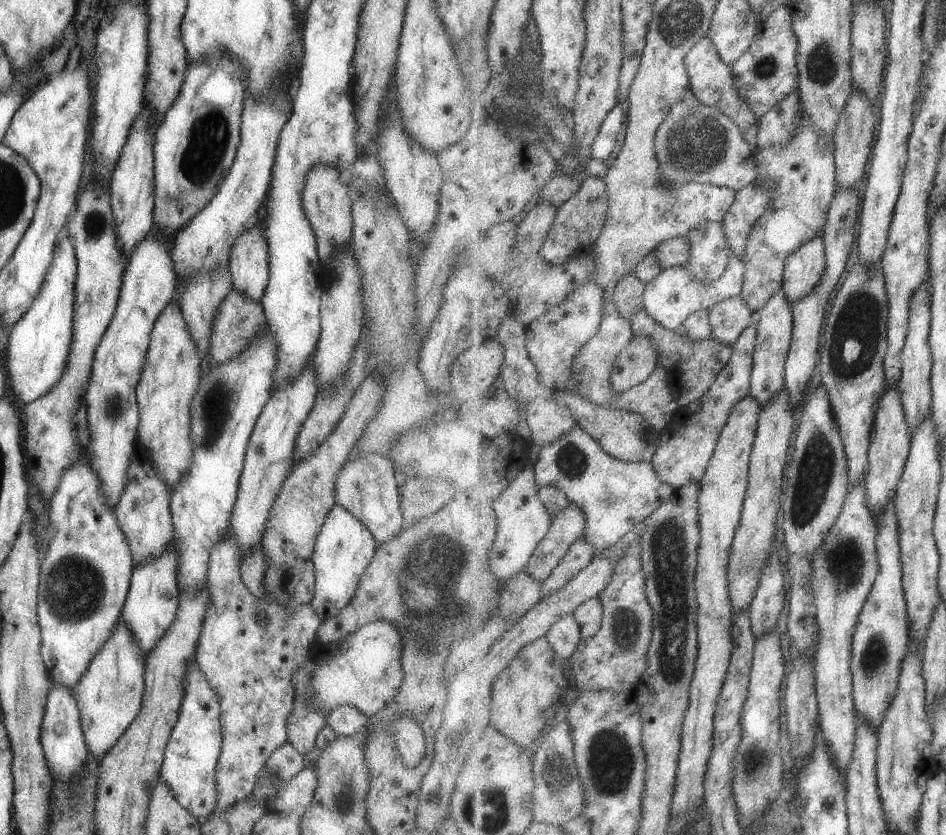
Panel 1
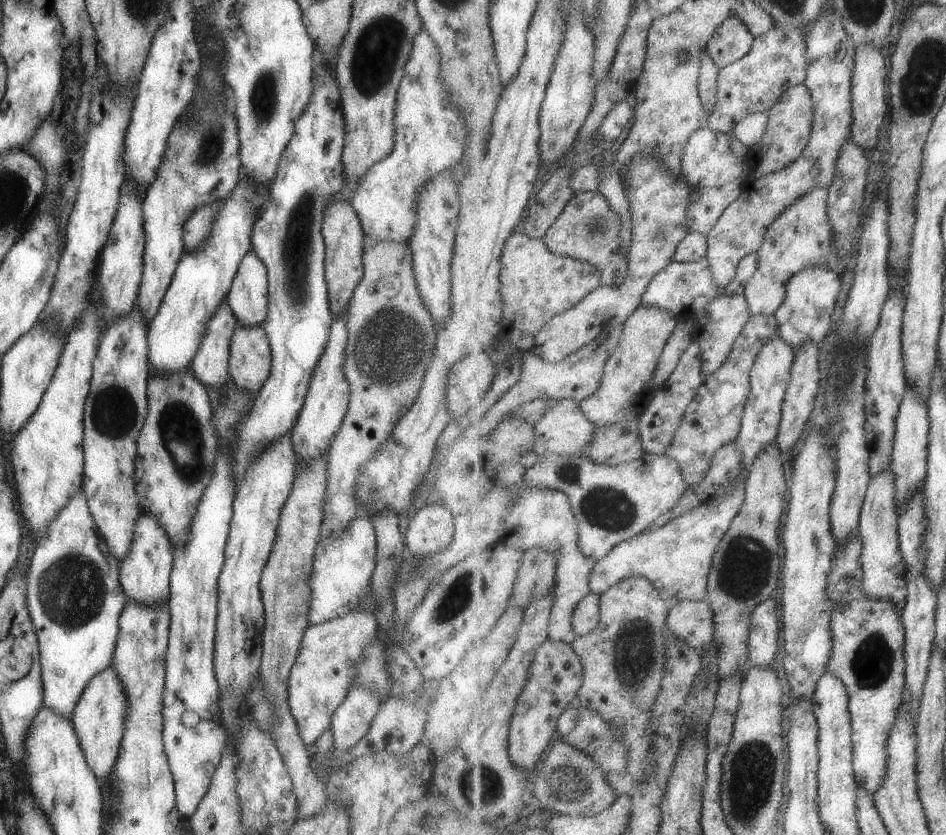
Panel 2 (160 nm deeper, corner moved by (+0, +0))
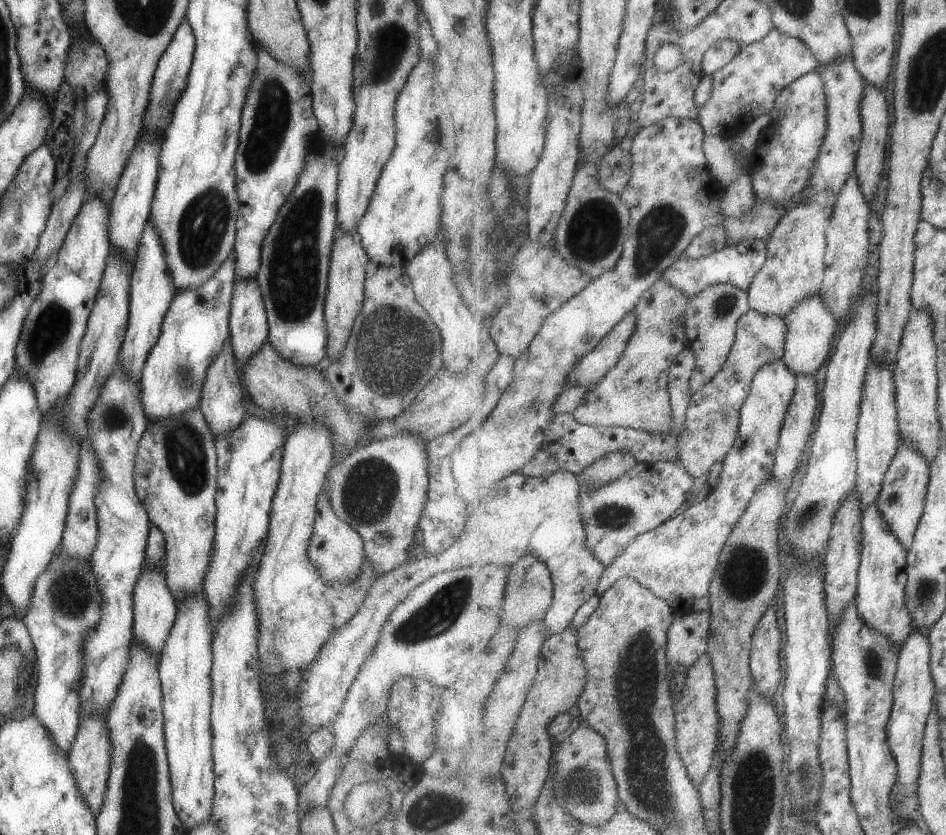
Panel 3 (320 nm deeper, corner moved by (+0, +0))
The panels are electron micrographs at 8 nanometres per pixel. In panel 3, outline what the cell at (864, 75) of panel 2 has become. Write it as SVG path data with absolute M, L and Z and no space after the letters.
M865 83L865 94L861 100L861 116L863 122L863 135L861 147L859 148L858 159L856 160L857 178L859 184L865 194L868 202L873 202L877 198L877 190L879 190L879 180L883 174L883 164L885 164L885 146L887 146L887 136L889 136L889 124L891 124L891 116L889 116L889 104L885 98L885 90L871 86Z

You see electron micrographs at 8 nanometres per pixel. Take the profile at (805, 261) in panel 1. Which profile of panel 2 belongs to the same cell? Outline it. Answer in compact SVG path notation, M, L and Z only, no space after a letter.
M830 266L809 267L792 277L788 283L785 302L776 312L775 318L779 322L779 336L786 340L795 352L809 342L821 344L829 334L839 292L844 290L839 277L840 274Z

